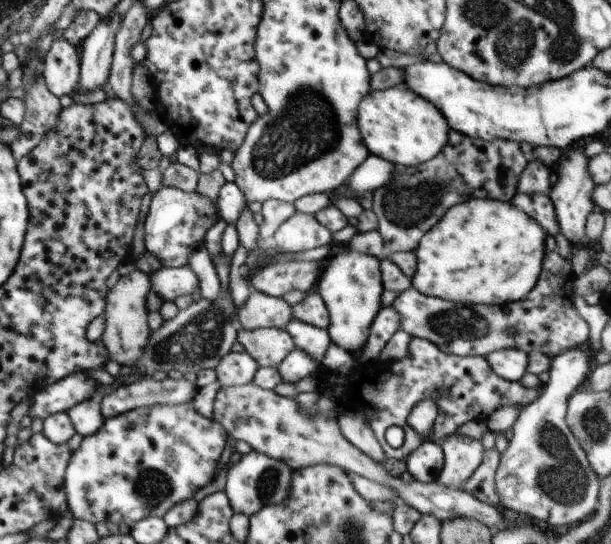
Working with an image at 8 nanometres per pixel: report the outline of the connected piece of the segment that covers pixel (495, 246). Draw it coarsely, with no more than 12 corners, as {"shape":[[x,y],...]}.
{"shape":[[511,202],[449,208],[412,287],[465,305],[522,300],[547,235]]}

